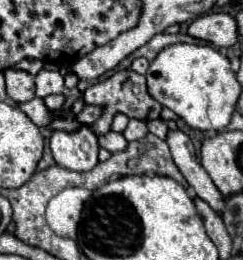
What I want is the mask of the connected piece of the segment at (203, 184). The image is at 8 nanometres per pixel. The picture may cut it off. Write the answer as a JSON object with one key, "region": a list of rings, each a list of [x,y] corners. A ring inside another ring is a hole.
{"region":[[[167,130],[165,142],[171,150],[171,156],[173,156],[177,168],[181,170],[185,180],[195,188],[197,196],[203,198],[215,212],[221,214],[221,210],[225,206],[225,198],[217,190],[217,186],[213,184],[209,174],[203,170],[203,166],[199,164],[197,156],[195,156],[193,142],[189,140],[189,136],[183,134],[181,130]]]}

